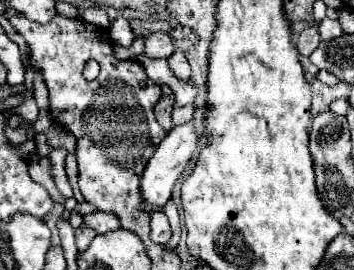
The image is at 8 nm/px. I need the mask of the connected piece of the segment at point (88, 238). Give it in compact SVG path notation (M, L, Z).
M83 225L81 229L77 229L77 231L75 231L75 239L77 239L77 249L79 249L79 251L85 251L85 249L89 247L89 243L91 243L91 241L95 239L95 235L97 235L97 233L95 233L93 229L87 229L85 225Z

